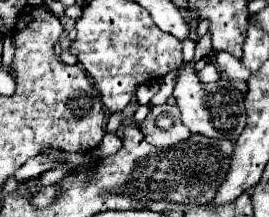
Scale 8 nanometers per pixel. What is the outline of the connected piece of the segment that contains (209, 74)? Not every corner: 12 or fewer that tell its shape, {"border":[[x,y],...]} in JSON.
{"border":[[210,62],[198,72],[202,82],[220,78],[216,66]]}

